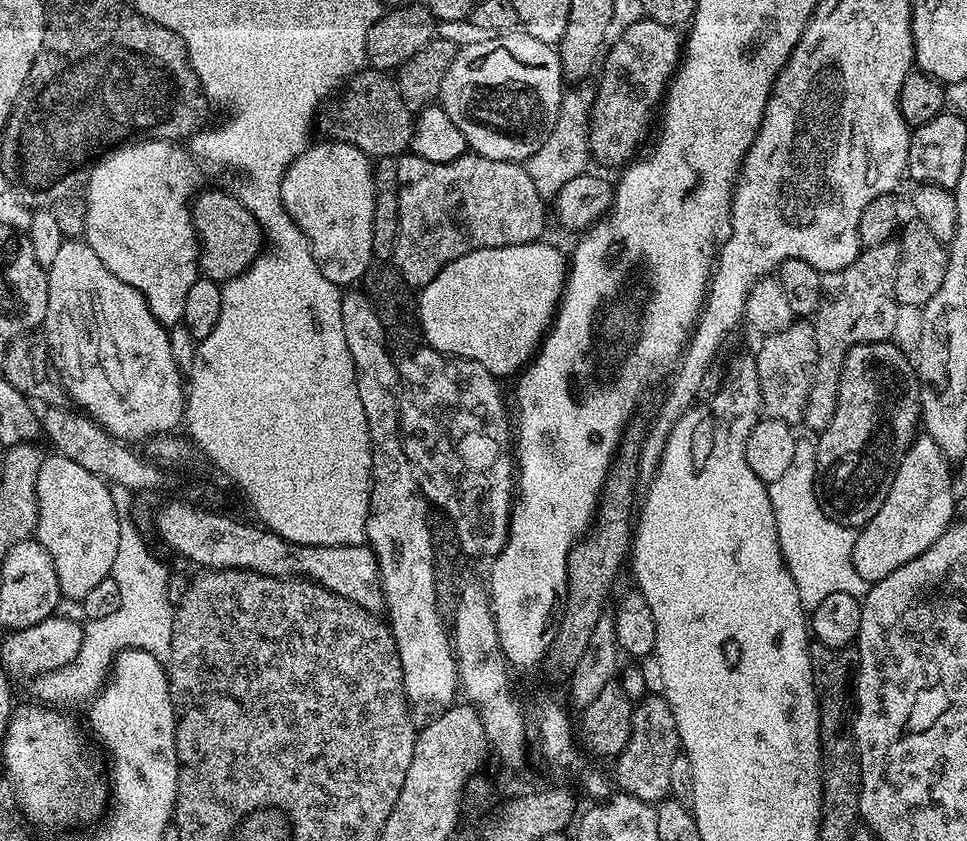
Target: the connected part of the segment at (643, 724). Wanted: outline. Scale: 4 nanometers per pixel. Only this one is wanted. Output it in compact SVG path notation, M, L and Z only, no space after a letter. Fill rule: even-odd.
M660 694L646 697L641 704L633 707L630 742L626 742L619 756L615 757L615 787L617 784L623 795L633 796L653 806L659 805L659 800L667 801L670 796L670 769L674 758L681 752L678 726L667 700Z

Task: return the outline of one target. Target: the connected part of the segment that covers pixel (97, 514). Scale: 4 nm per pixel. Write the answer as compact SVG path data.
M59 454L49 455L42 462L36 479L36 530L34 539L50 554L54 570L58 574L60 593L76 602L82 602L93 586L102 578L111 576L114 557L118 555L118 530L120 516L115 512L109 485L100 476L90 474L78 462Z

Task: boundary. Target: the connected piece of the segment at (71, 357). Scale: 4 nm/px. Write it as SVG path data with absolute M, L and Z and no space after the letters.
M68 238L64 245L58 249L58 255L54 257L54 262L47 265L48 273L48 305L46 306L46 318L43 327L48 328L47 347L54 357L54 368L60 377L61 384L68 391L71 403L77 409L83 410L91 416L100 427L104 428L110 435L118 440L133 442L132 440L147 441L153 436L171 433L181 427L184 419L184 405L186 403L186 380L182 375L180 367L174 362L174 350L168 337L169 329L158 322L154 316L146 298L134 286L122 282L102 264L102 258L98 258L96 251L91 248L83 239Z

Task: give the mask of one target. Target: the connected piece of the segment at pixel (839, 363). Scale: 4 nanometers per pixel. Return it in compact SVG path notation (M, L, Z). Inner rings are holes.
M893 238L882 242L882 246L863 249L860 257L850 262L850 266L822 275L820 306L814 313L818 362L802 421L803 427L808 427L812 434L824 432L830 422L834 422L838 407L838 382L848 351L859 344L891 341L895 337L892 335L896 332L896 323L902 312L894 290L899 257L900 241Z

